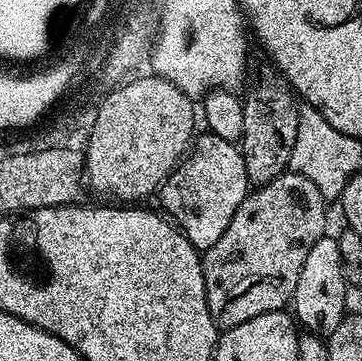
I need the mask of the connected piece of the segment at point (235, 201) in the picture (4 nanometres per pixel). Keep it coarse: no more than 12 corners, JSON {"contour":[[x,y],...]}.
{"contour":[[203,131],[162,212],[205,251],[248,192],[240,146]]}

